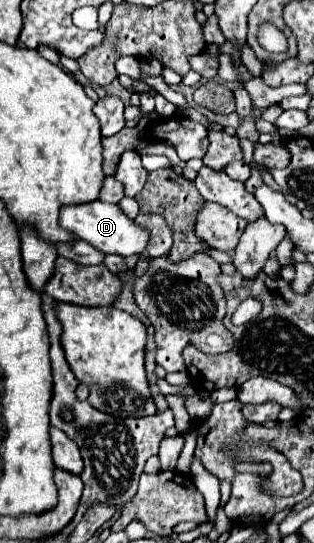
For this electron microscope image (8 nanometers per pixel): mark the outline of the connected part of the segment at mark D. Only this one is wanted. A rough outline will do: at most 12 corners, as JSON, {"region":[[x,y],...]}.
{"region":[[118,204],[62,206],[60,228],[104,254],[132,256],[148,232]]}

